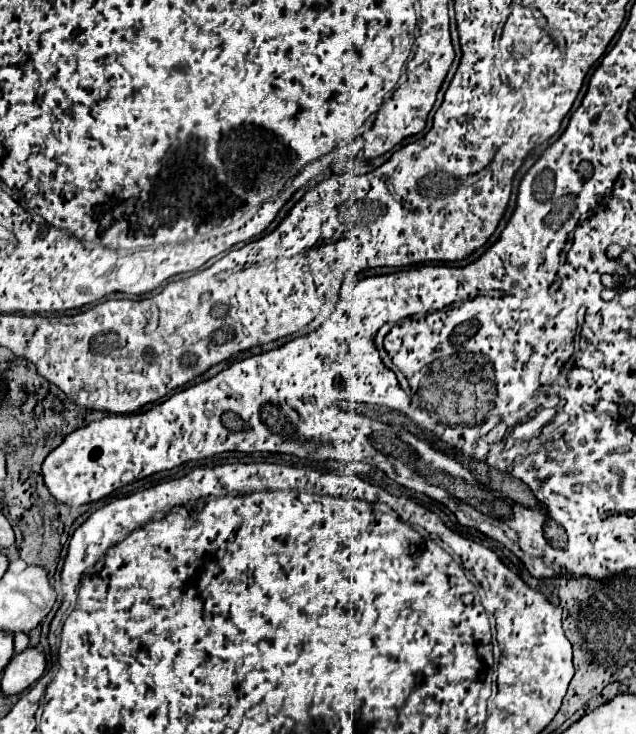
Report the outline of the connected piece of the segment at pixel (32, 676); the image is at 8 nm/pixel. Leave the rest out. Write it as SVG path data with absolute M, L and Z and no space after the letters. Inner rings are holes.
M27 648L21 654L15 654L3 670L1 692L5 696L15 696L27 690L35 680L41 678L45 670L45 656L35 648Z

